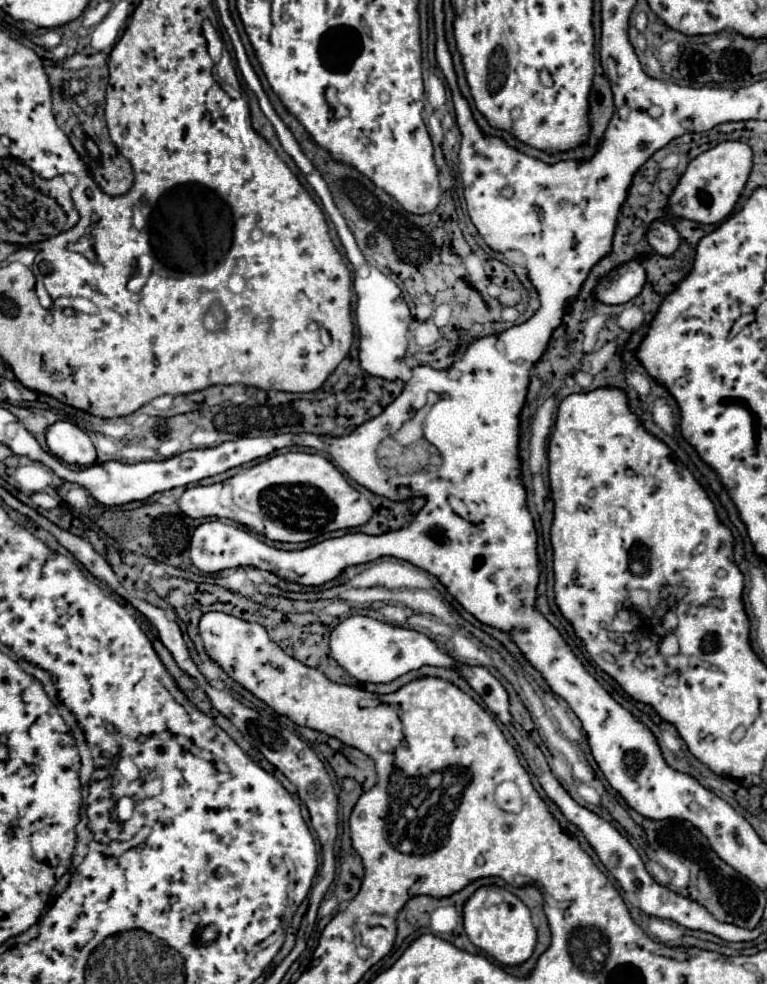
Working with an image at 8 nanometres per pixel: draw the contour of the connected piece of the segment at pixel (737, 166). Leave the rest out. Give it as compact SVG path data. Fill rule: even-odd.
M723 141L717 147L691 159L685 173L679 177L679 183L671 191L665 215L665 229L653 229L647 235L651 247L655 247L659 255L669 255L669 249L677 249L681 237L679 231L675 229L675 221L679 219L699 221L705 225L721 223L733 211L741 195L741 189L747 181L749 167L751 167L751 149L741 141Z

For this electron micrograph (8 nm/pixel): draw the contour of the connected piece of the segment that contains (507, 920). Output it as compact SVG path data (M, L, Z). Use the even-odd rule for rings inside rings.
M497 887L477 889L475 895L463 907L463 923L469 941L487 955L495 957L501 965L517 967L533 955L537 943L537 931L531 921L531 911L523 905L519 897L515 897L505 889Z

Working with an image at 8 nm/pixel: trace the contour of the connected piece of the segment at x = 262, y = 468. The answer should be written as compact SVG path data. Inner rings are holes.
M301 451L275 455L223 483L187 487L179 507L193 519L225 517L283 543L307 543L329 531L359 527L373 515L371 503L347 483L331 461L323 455Z

